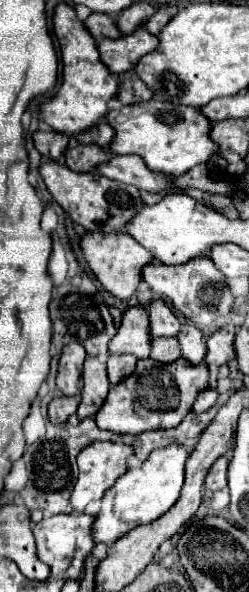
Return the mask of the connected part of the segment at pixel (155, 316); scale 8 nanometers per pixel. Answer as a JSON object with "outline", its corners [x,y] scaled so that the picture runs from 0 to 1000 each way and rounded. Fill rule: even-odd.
{"outline":[[[627,503],[594,514],[594,534],[602,534],[602,564],[627,568],[707,568],[723,561],[723,544],[675,520],[675,514],[651,503]]]}

